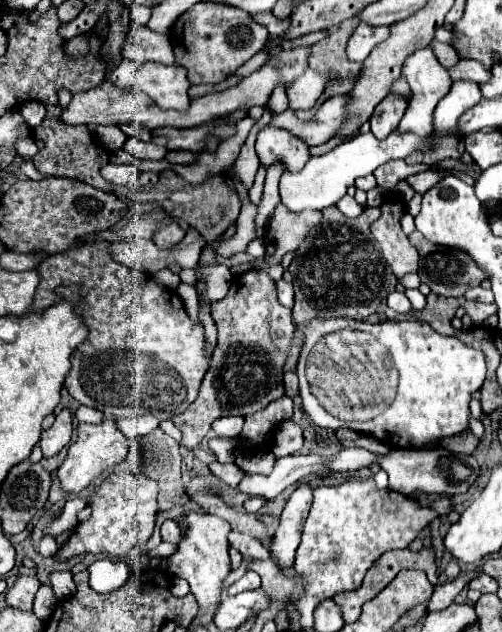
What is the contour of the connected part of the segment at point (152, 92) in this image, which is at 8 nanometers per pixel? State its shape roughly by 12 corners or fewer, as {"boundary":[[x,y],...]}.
{"boundary":[[144,63],[138,89],[158,107],[186,113],[190,81],[180,65]]}

